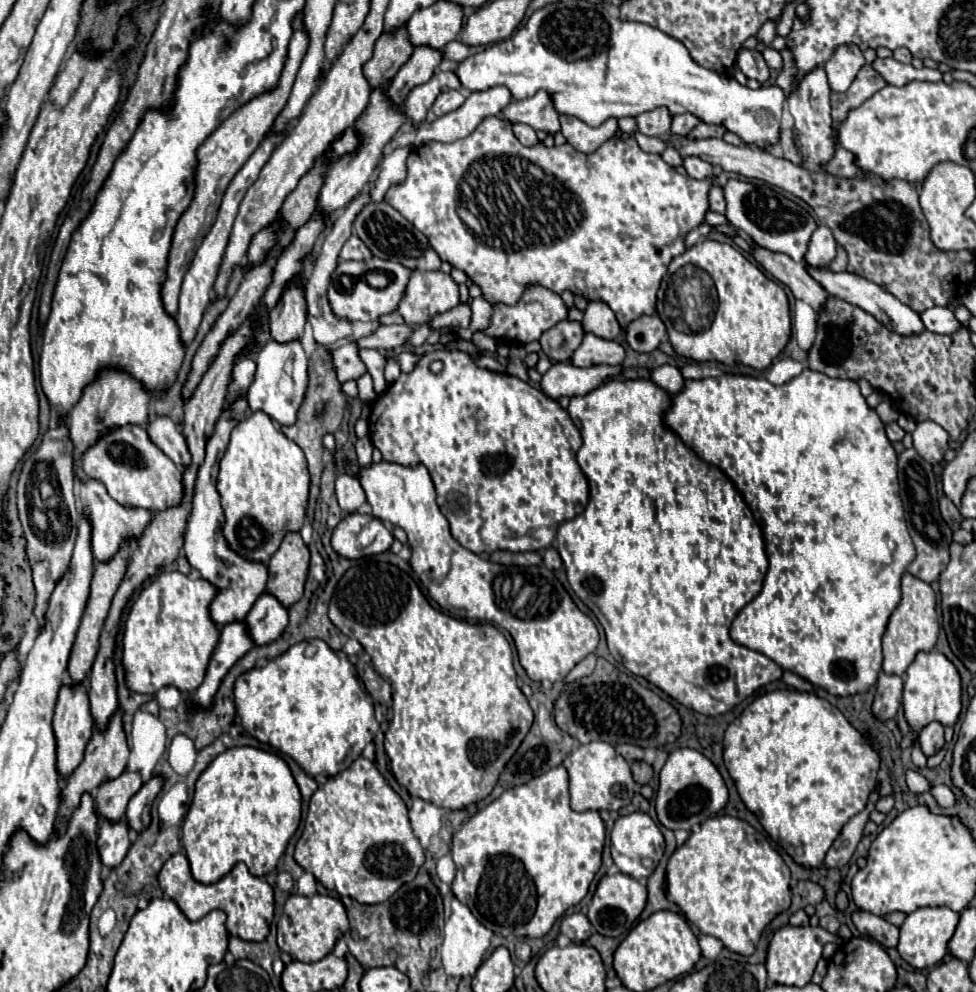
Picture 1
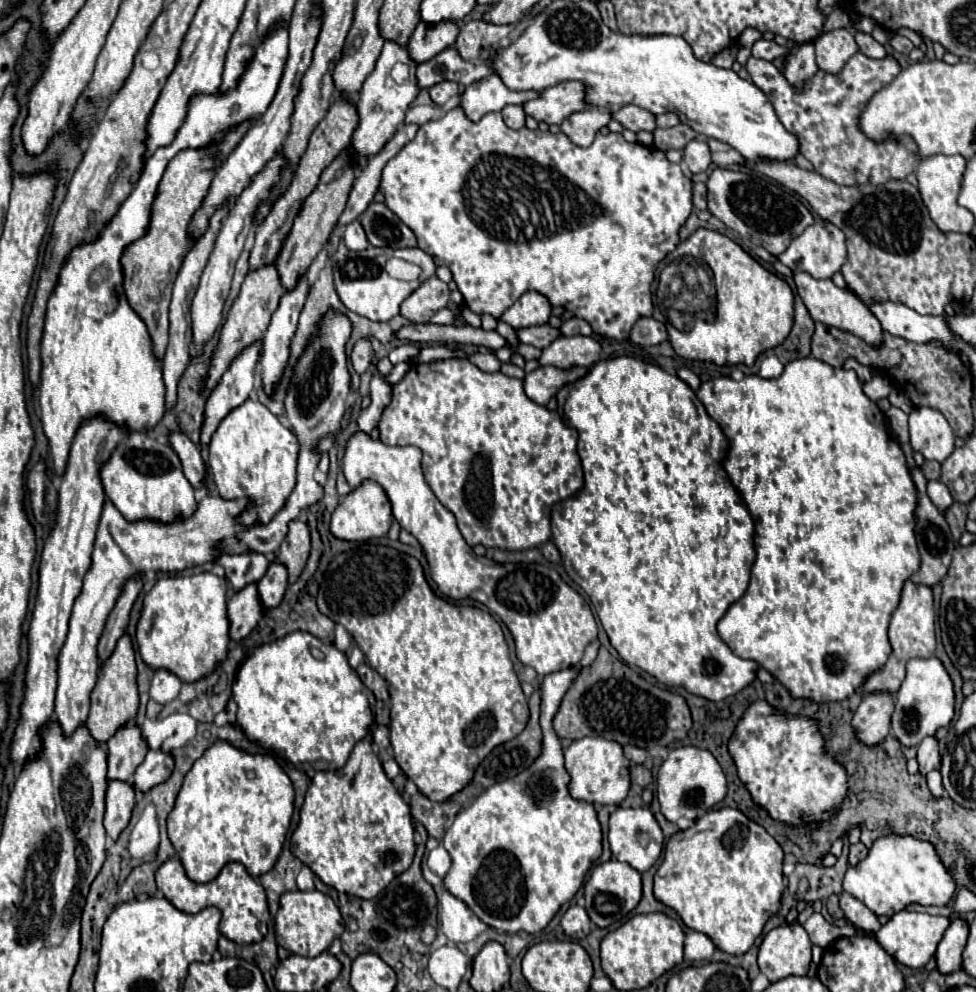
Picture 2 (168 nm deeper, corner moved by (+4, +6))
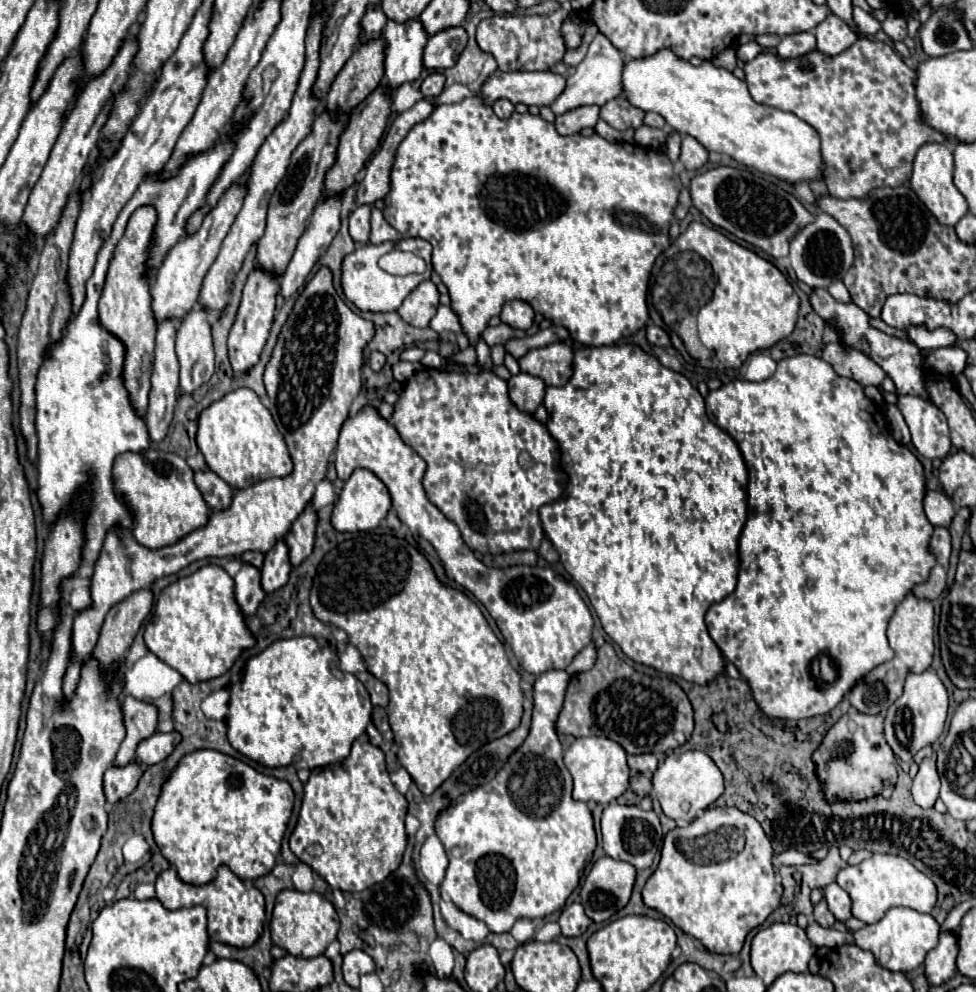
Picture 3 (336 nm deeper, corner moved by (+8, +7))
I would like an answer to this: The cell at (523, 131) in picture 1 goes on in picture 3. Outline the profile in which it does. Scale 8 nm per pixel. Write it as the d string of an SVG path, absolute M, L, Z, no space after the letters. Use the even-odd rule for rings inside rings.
M496 101L496 105L492 105L492 109L500 119L508 119L514 113L514 105L510 101Z

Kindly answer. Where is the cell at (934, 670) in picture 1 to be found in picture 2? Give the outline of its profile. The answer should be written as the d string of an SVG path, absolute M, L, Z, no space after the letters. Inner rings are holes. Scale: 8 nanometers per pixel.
M912 658L906 666L906 680L894 696L892 734L906 748L916 748L922 738L934 736L938 728L946 728L954 718L954 690L948 672L938 658Z

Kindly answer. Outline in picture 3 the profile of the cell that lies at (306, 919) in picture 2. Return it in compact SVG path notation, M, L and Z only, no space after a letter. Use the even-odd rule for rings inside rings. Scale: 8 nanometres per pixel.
M286 889L278 895L276 907L270 920L271 939L274 945L286 949L296 957L318 957L336 939L340 921L334 905L320 893L300 893L296 889Z

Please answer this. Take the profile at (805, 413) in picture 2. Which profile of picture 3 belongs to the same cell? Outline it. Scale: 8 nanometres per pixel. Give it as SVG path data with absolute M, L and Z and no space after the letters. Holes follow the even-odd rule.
M796 355L778 361L776 373L766 381L750 383L744 379L736 379L716 391L710 391L706 395L706 413L710 421L720 425L738 443L748 469L748 521L740 535L738 585L732 595L708 609L708 633L720 647L722 655L740 669L742 677L748 679L752 695L756 697L756 703L766 715L780 719L806 719L814 715L824 715L842 701L846 691L850 691L856 681L860 681L874 667L894 657L894 651L890 649L886 639L888 621L894 615L896 605L906 597L906 593L912 591L916 583L926 581L932 565L936 565L936 559L928 553L928 537L932 535L932 525L922 509L922 499L926 491L922 465L908 447L894 441L886 427L884 413L876 409L876 405L864 395L864 387L850 377L840 377L830 363L812 355Z

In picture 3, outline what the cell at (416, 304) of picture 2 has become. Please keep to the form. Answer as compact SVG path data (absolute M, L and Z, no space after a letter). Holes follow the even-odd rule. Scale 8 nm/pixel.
M422 281L398 307L400 317L414 327L426 327L436 315L440 293L432 281Z

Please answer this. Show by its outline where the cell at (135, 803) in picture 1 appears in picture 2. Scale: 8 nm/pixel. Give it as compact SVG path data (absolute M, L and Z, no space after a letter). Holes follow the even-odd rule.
M148 750L144 762L136 768L132 784L140 792L148 792L152 786L162 784L174 770L174 756L162 750Z

